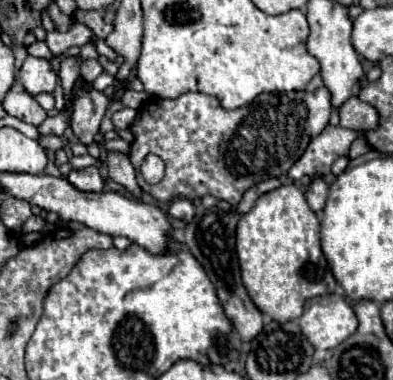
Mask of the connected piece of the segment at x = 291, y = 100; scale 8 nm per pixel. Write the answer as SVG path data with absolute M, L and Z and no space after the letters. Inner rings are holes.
M320 87L314 93L308 93L308 91L262 93L252 103L238 107L234 111L222 109L216 97L204 95L204 93L184 93L176 99L150 99L138 111L136 119L130 125L134 141L130 145L128 157L136 169L138 185L142 187L142 191L152 195L158 203L172 201L174 197L194 201L194 199L202 199L206 195L212 195L212 197L228 201L232 207L236 207L240 203L242 195L250 187L254 187L270 177L286 175L288 169L304 153L310 139L316 137L328 125L330 113L332 113L330 91L326 87ZM168 127L170 127L170 133L174 135L174 149L168 149ZM148 153L158 155L166 163L166 175L158 185L146 183L144 177L140 175L140 165Z

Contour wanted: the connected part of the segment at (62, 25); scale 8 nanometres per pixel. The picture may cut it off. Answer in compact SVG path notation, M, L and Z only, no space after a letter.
M54 1L50 3L47 12L52 19L55 28L61 32L66 32L73 26L73 21L70 16L63 14Z

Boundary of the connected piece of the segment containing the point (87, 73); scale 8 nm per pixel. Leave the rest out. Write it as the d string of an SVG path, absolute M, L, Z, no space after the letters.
M86 59L84 63L82 63L82 69L80 69L80 75L86 79L86 81L94 81L100 73L102 73L104 69L102 69L102 65L100 65L100 61L98 59Z

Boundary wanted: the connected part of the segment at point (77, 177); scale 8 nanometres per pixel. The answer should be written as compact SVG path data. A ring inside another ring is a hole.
M86 167L86 169L72 169L68 175L68 181L80 189L80 191L102 191L104 187L104 179L98 171L98 167Z

